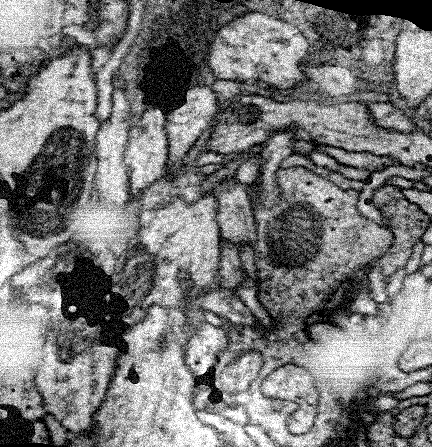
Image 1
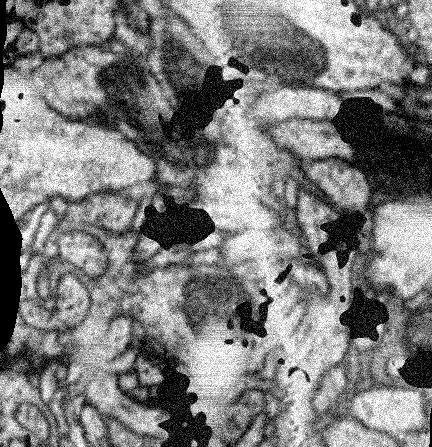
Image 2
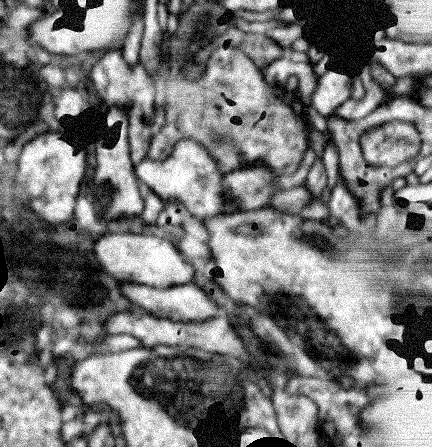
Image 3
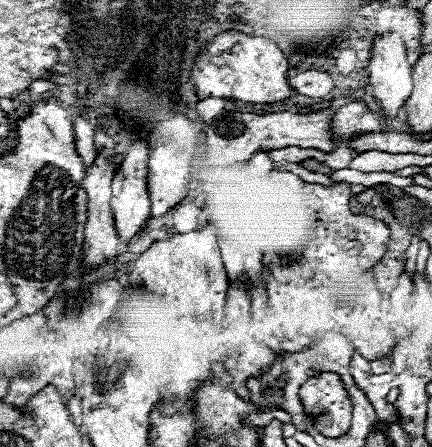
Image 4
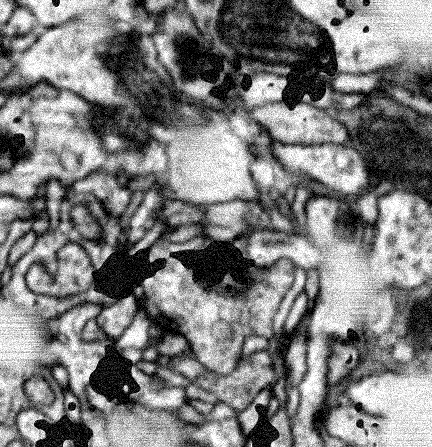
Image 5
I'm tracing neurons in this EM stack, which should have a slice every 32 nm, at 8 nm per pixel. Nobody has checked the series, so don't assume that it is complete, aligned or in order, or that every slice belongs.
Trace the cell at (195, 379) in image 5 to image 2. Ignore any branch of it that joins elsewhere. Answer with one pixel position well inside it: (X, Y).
(228, 424)

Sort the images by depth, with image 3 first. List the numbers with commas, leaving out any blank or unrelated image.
3, 4, 5, 1, 2

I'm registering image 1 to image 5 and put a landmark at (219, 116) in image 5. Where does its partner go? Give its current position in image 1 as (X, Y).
(135, 238)

